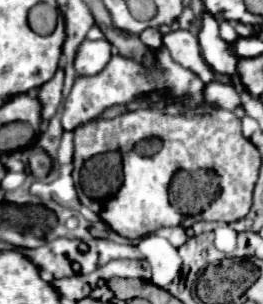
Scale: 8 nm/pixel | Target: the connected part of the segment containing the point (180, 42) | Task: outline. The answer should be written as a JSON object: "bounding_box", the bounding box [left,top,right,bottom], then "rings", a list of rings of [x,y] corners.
{"bounding_box":[163,30,233,85],"rings":[[[175,30],[163,36],[163,46],[171,52],[173,60],[179,62],[183,68],[189,68],[195,72],[203,82],[219,81],[224,84],[233,85],[229,76],[213,74],[209,66],[201,58],[201,48],[197,38],[189,30]]]}

